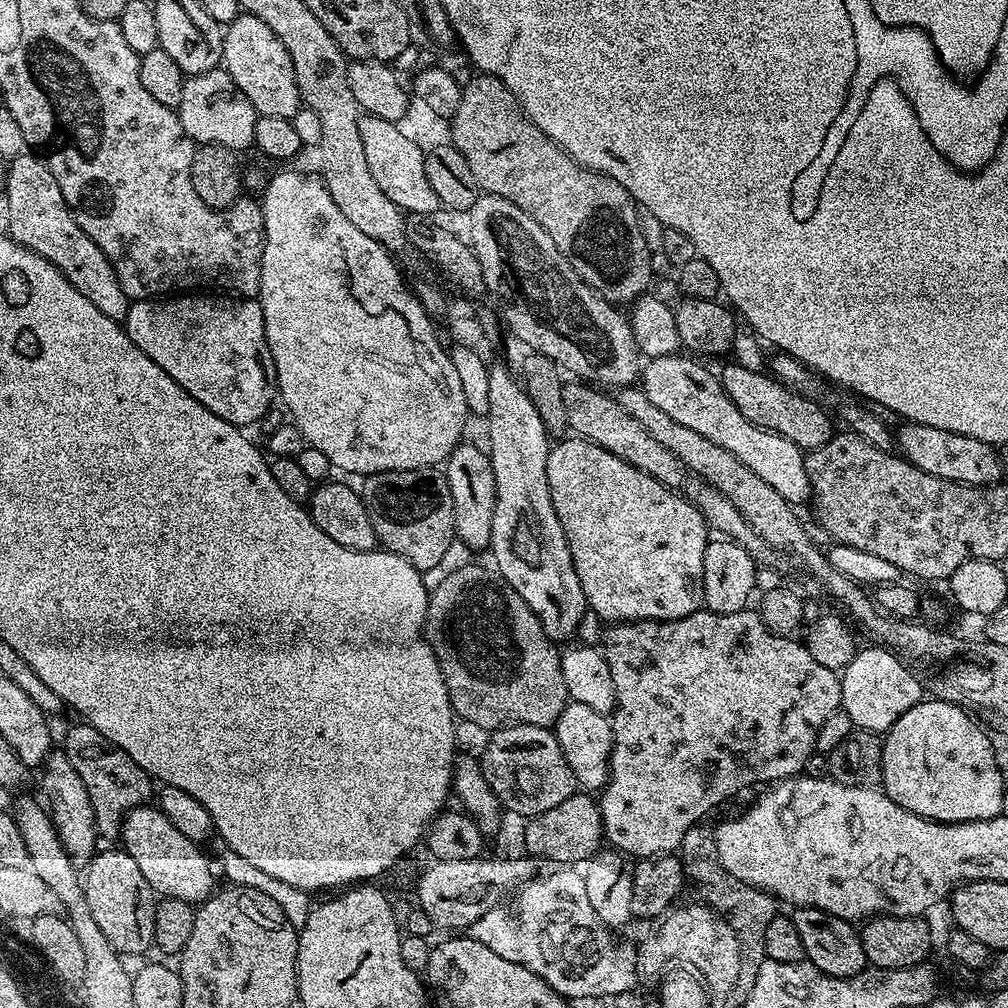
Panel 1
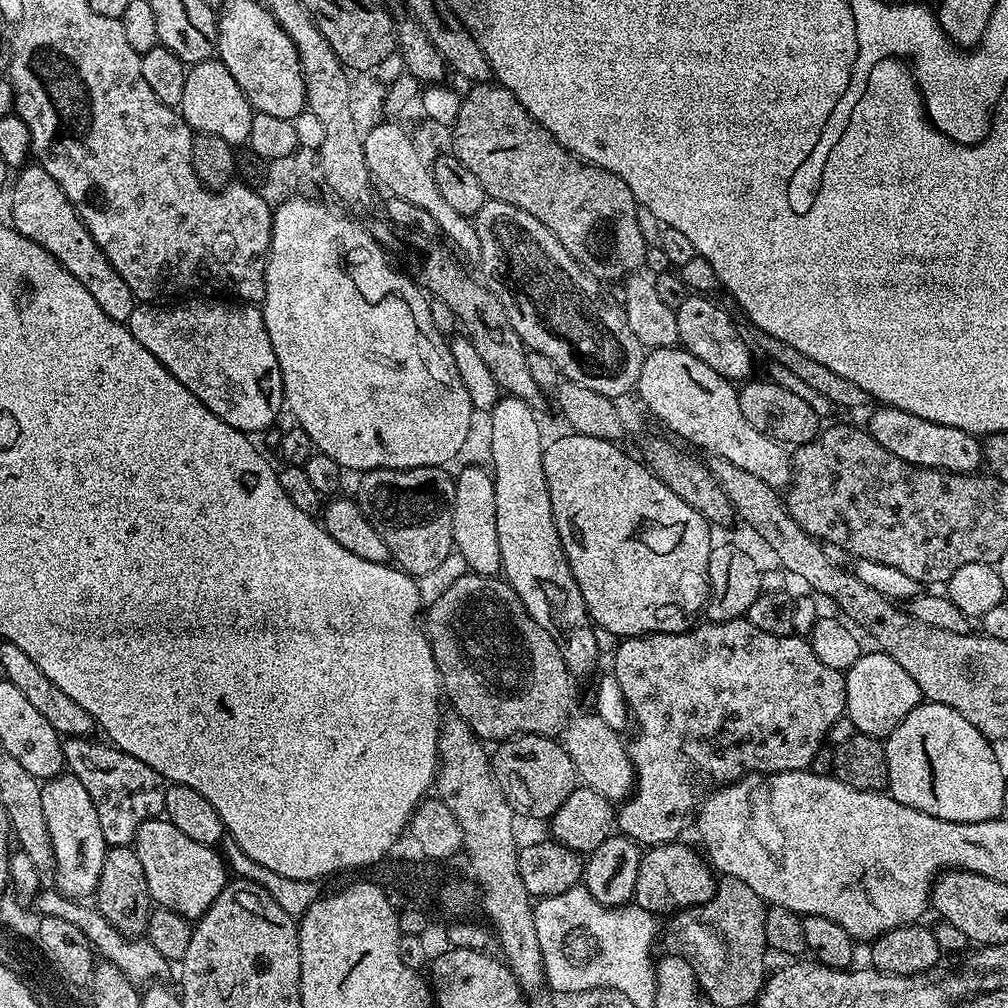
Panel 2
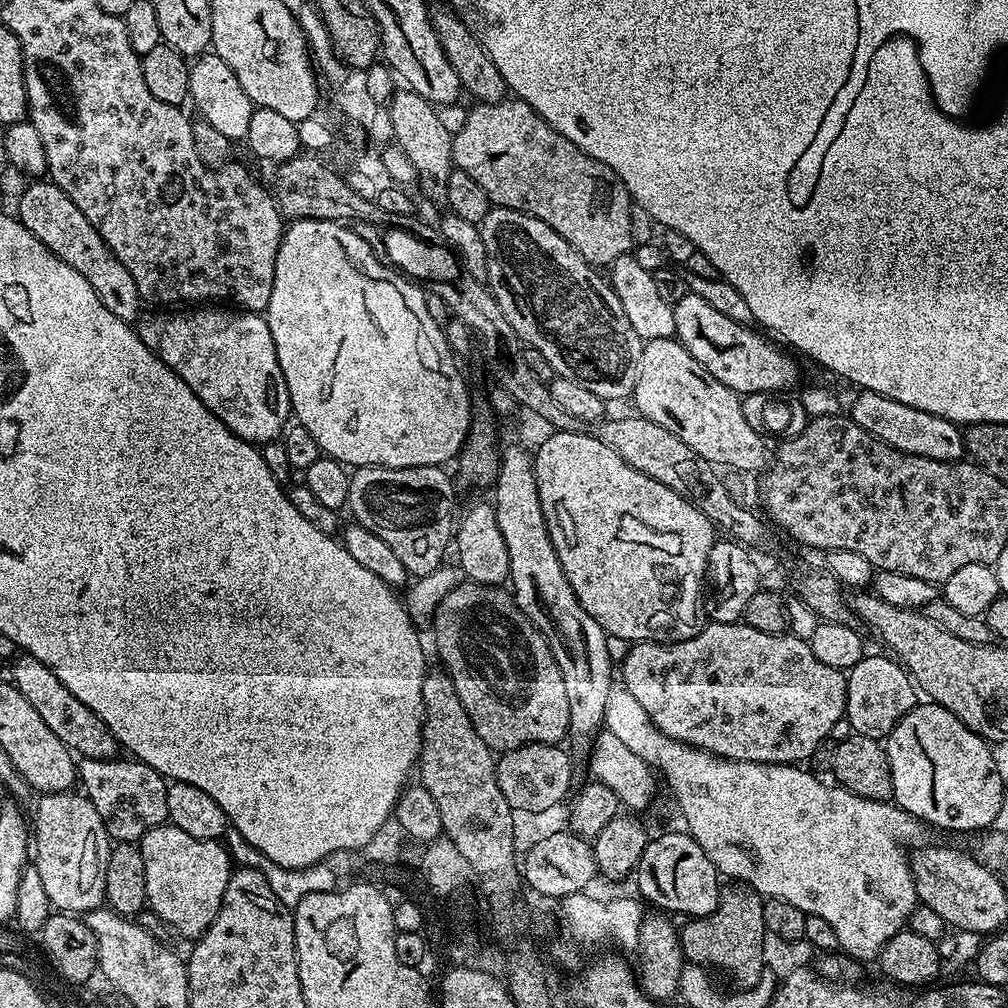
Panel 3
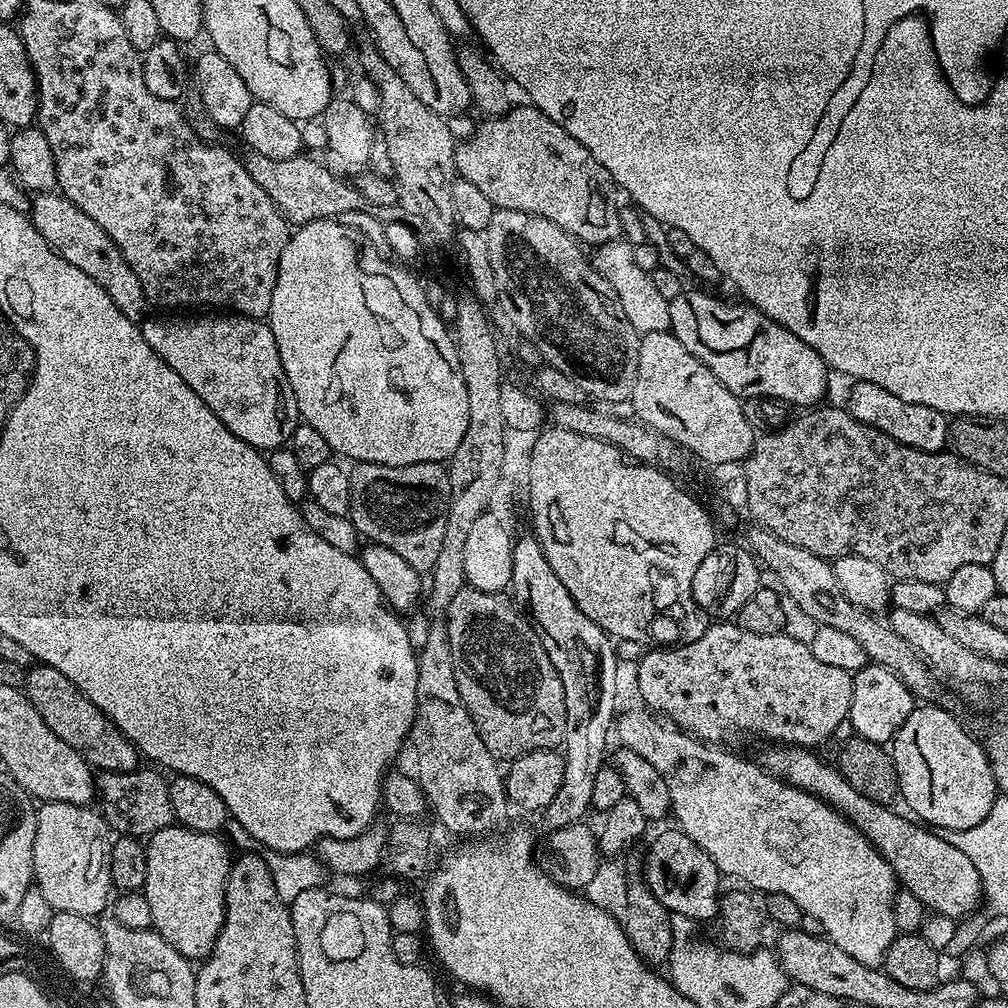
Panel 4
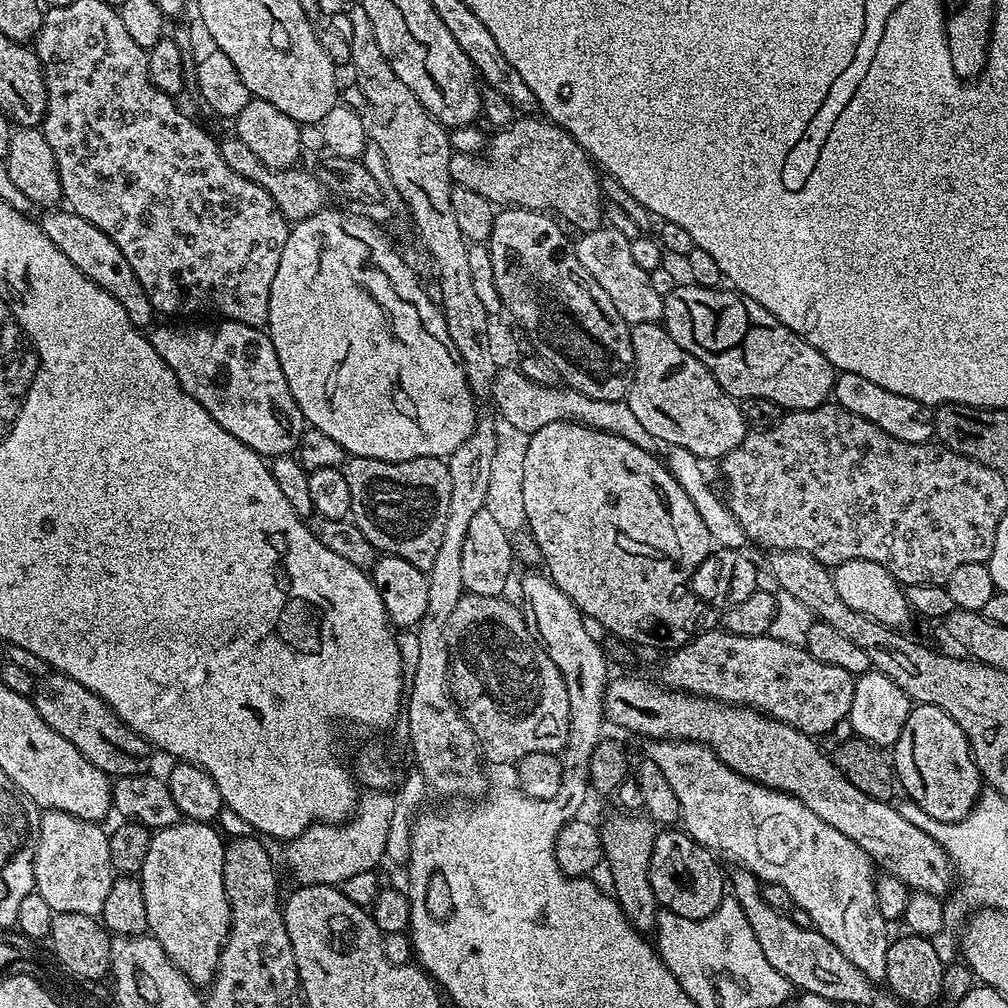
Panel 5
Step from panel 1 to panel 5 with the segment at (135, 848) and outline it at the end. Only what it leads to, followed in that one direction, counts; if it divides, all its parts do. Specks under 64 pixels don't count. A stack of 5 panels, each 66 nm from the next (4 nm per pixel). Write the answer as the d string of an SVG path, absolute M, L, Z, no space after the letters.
M181 822L169 828L161 828L153 835L150 850L146 850L146 862L142 862L138 873L142 894L146 898L148 932L162 946L172 965L195 986L212 983L216 977L220 951L228 937L230 906L222 878L224 846L221 833L212 824Z

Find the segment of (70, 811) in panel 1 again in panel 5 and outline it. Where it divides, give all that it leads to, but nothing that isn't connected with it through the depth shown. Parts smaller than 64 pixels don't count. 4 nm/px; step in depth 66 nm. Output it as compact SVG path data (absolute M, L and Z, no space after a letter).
M41 811L34 850L34 891L46 898L46 906L50 906L53 913L99 917L102 906L106 906L106 894L110 894L114 869L110 862L108 832L100 827L97 821L74 818L74 814Z

